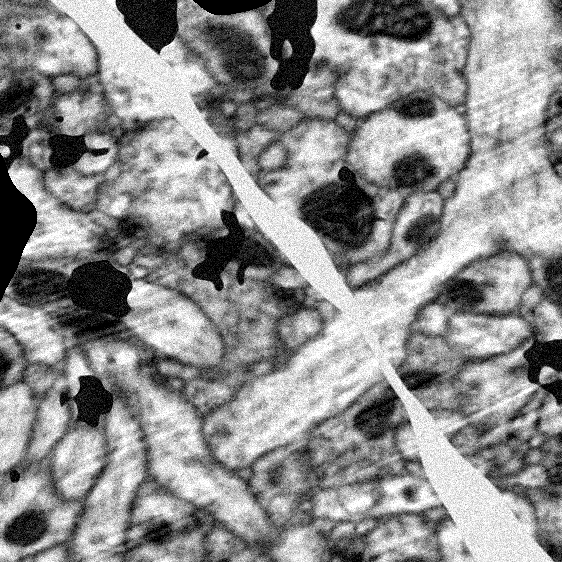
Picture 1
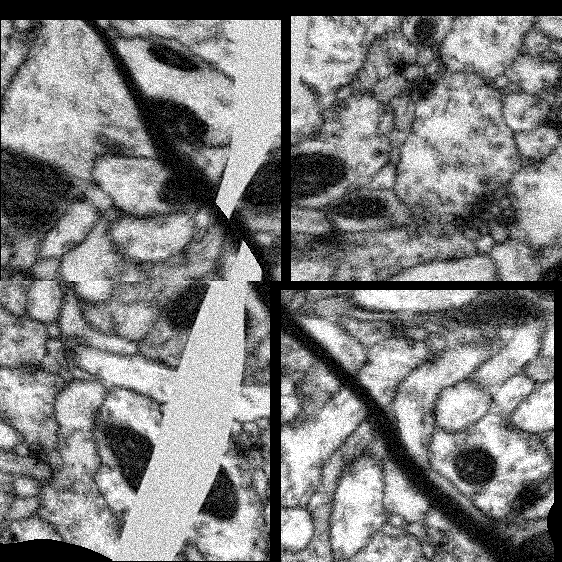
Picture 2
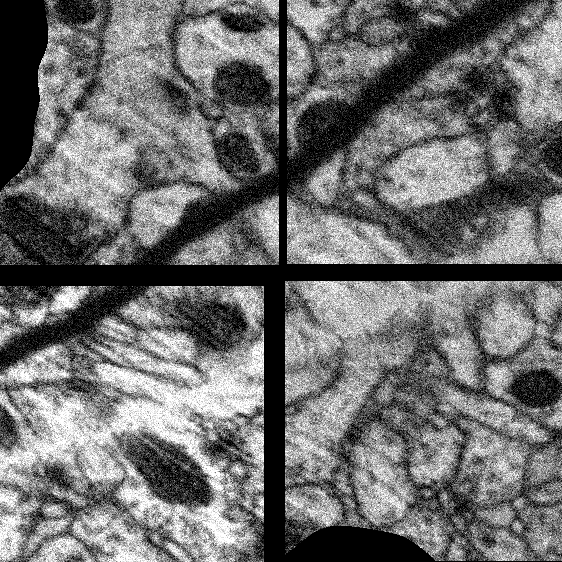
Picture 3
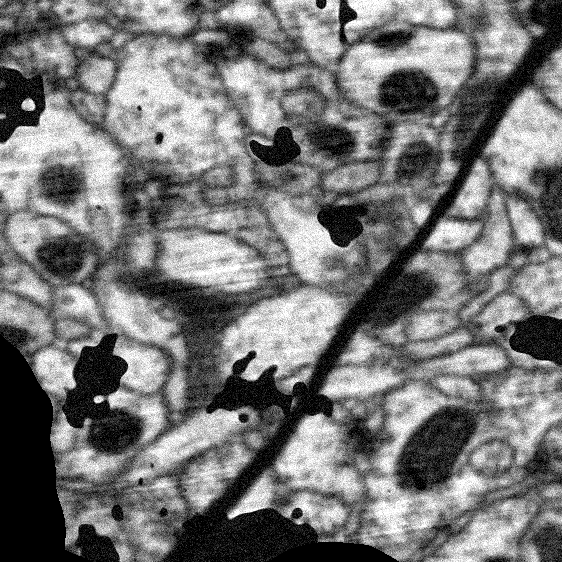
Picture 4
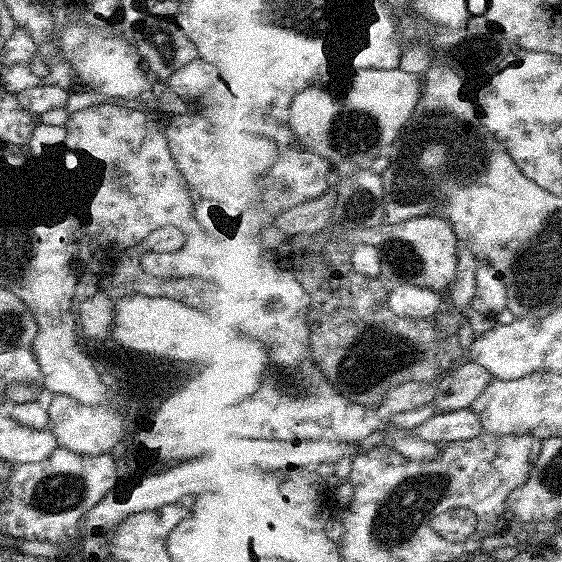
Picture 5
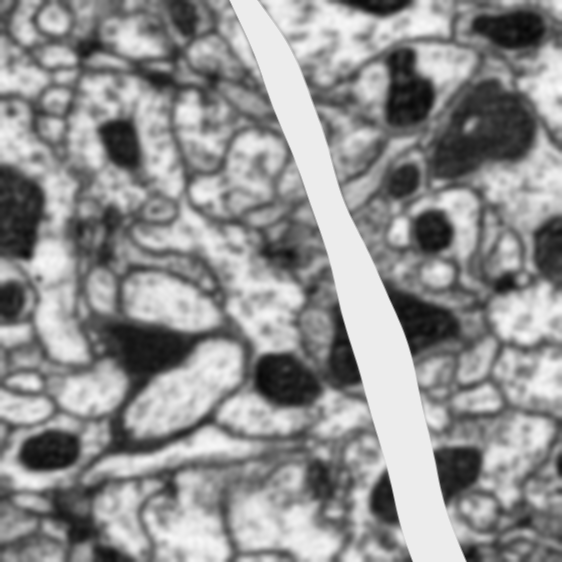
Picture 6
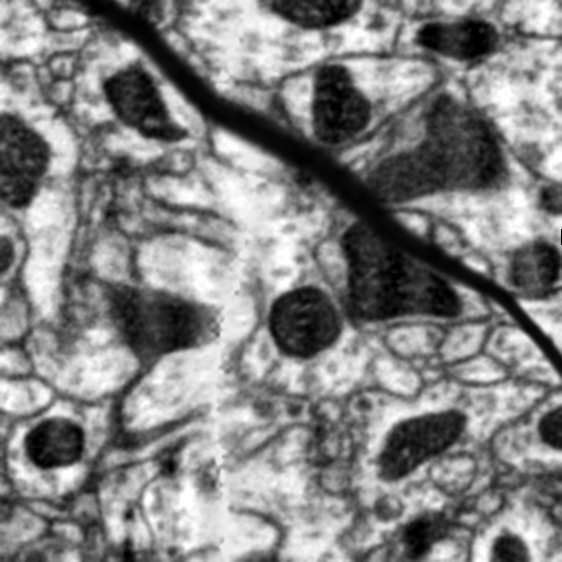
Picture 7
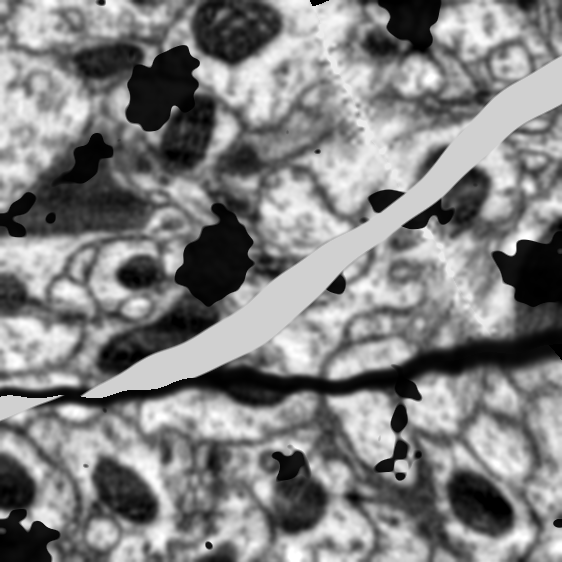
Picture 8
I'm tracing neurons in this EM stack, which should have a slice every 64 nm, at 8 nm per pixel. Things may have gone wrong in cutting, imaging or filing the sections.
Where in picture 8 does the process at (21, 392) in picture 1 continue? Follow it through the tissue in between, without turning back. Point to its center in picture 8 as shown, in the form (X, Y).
(509, 455)

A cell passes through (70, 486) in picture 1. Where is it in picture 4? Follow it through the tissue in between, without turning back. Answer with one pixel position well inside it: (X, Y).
(141, 368)

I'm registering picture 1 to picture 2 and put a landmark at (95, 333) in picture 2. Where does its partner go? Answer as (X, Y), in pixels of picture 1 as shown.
(485, 441)

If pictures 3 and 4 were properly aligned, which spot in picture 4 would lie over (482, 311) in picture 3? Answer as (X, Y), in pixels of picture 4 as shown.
(152, 355)

